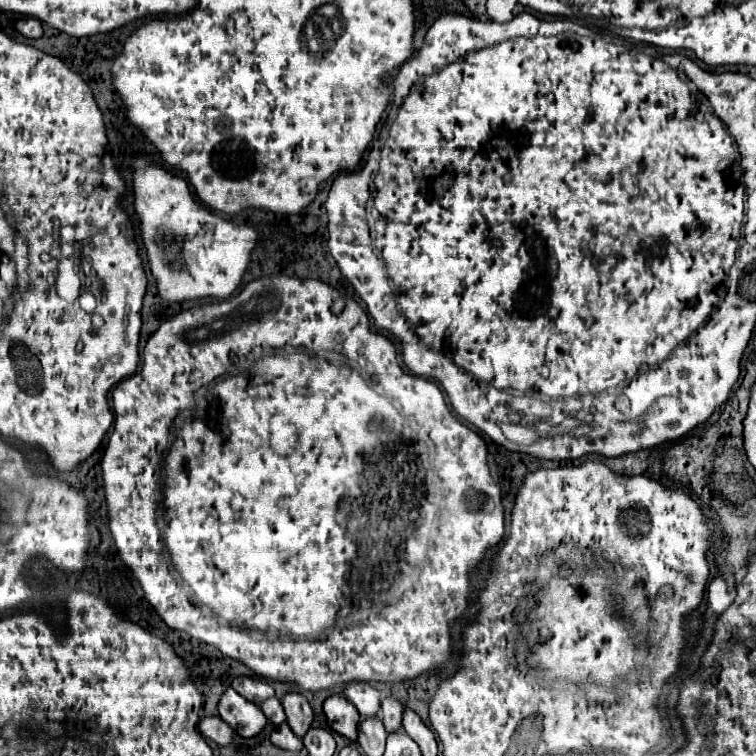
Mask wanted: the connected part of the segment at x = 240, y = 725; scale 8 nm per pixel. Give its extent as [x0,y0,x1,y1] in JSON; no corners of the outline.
[219,689,267,737]

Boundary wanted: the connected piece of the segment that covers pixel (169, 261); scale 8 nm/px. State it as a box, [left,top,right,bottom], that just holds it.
[133,159,257,301]

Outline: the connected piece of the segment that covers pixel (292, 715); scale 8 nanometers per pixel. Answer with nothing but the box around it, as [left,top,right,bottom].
[283,693,313,739]

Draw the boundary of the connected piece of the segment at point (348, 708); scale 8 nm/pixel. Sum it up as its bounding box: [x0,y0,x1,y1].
[323,695,359,741]

